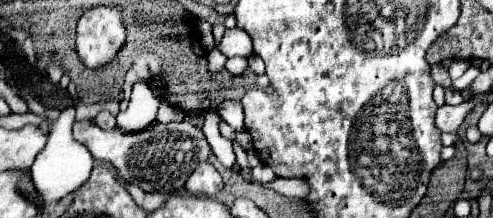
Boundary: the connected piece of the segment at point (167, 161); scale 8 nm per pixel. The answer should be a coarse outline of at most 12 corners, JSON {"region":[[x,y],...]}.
{"region":[[188,121],[74,137],[146,193],[180,191],[210,145]]}

